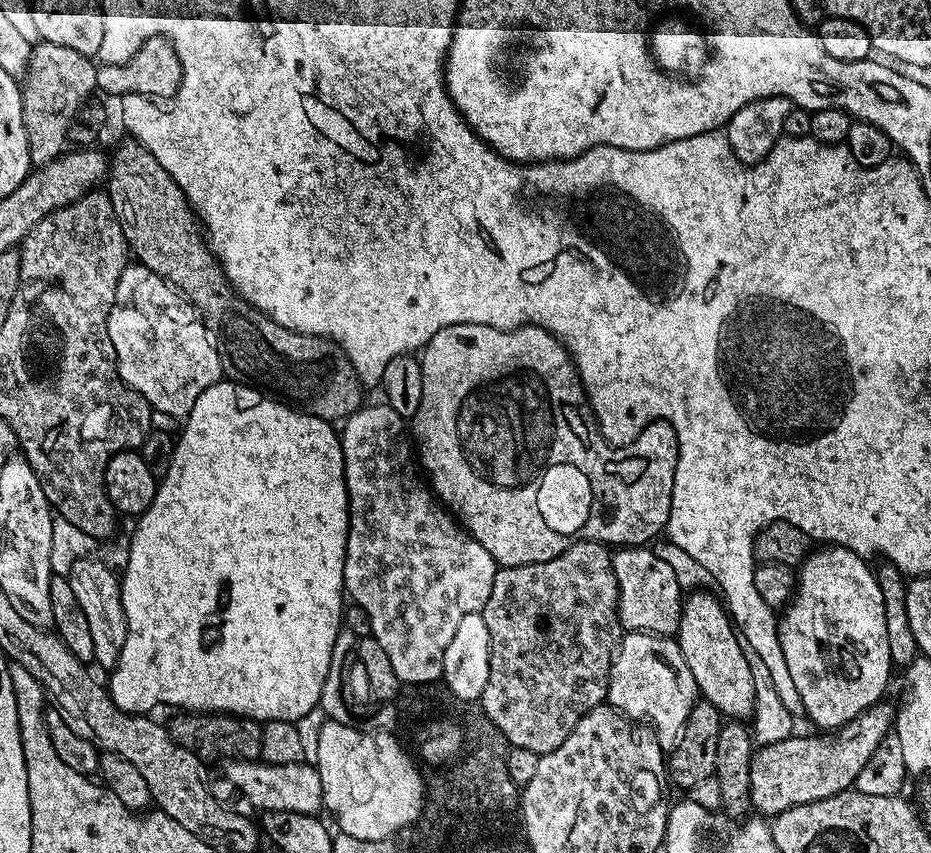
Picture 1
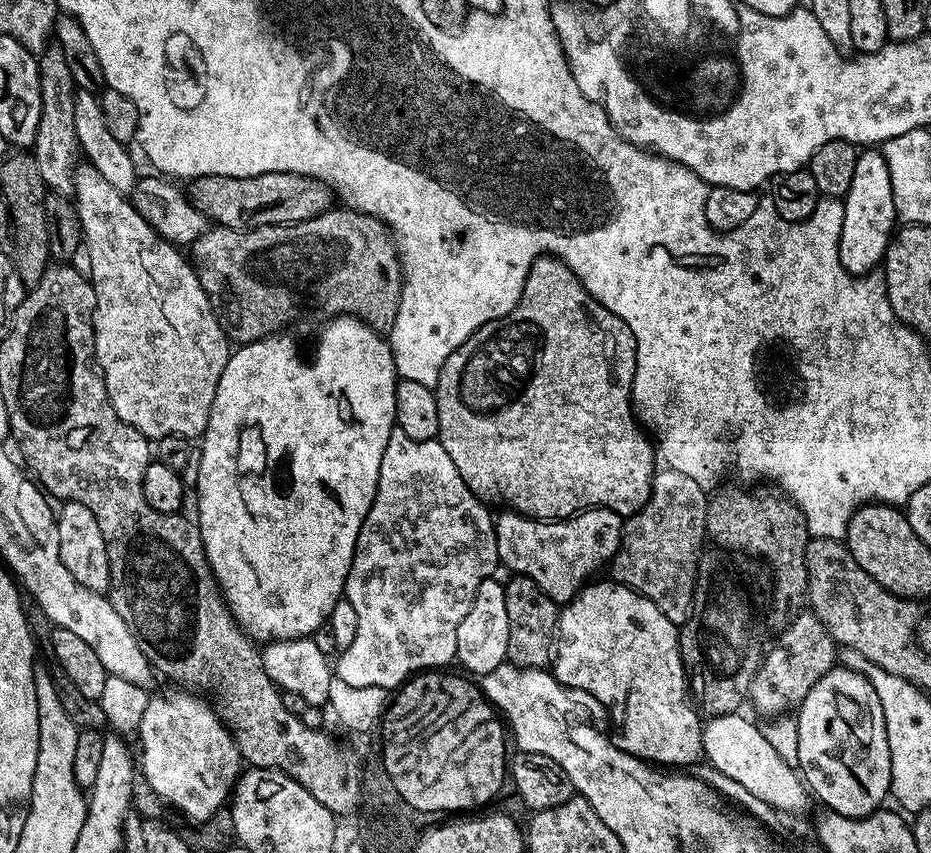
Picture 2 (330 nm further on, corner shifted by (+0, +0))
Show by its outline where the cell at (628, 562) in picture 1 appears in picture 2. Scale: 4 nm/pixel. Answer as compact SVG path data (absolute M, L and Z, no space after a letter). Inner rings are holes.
M586 508L583 512L577 512L576 515L569 516L566 520L530 520L528 517L520 515L519 512L511 510L501 512L504 513L502 513L501 516L497 515L494 520L496 526L496 545L498 546L498 554L500 555L500 564L503 565L503 567L508 567L510 570L509 573L530 578L558 606L570 603L570 601L578 595L580 589L585 587L585 585L595 577L592 575L594 575L603 564L605 567L605 565L611 561L612 557L616 555L617 550L620 549L620 538L624 534L624 520L617 512L612 512L609 508Z

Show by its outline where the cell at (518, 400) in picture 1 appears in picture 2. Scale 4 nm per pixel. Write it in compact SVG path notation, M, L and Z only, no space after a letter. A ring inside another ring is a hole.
M539 256L532 264L514 310L470 334L470 338L466 338L466 342L462 342L462 346L458 346L458 350L454 350L450 358L446 358L434 389L438 402L440 445L446 450L446 454L450 454L454 466L458 466L462 482L470 486L477 498L485 502L497 500L504 504L500 506L507 506L530 520L566 520L586 508L609 508L622 518L627 518L646 506L652 493L652 477L658 468L657 449L653 441L652 444L648 441L647 434L643 432L645 429L634 411L632 383L635 369L636 339L630 326L626 326L626 322L618 318L618 314L593 298L584 288L584 283L576 277L574 270L570 270L570 266L563 264L557 256Z

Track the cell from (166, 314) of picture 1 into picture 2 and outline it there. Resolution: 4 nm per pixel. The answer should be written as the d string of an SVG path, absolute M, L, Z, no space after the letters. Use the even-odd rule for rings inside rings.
M85 163L77 171L74 177L74 203L81 222L83 243L86 245L86 250L88 248L88 264L92 267L92 272L90 271L92 289L96 292L96 309L92 315L96 363L100 375L104 377L108 400L114 406L118 418L122 418L122 422L134 426L134 430L138 430L152 442L167 436L200 438L203 437L206 426L210 422L210 410L214 406L214 394L218 390L218 378L222 378L222 370L226 370L226 362L230 355L228 334L208 291L200 284L200 279L196 276L196 269L190 263L189 257L179 247L156 232L148 224L147 218L143 216L135 203L127 204L124 200L127 200L125 193L114 190L114 186L110 186L110 182L106 182L106 178L102 178L102 174L98 174L98 170L92 164Z

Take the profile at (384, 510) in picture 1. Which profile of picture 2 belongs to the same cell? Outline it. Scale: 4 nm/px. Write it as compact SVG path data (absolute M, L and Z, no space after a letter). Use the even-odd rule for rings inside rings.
M393 428L390 434L390 442L386 442L386 450L382 454L382 466L378 470L378 490L374 494L374 502L362 522L362 530L358 534L358 542L354 550L352 565L348 571L348 580L344 583L344 596L354 606L358 614L358 630L354 642L346 646L340 653L337 660L334 660L335 679L342 682L350 682L350 686L378 686L389 690L399 689L405 680L425 671L440 670L451 665L456 660L456 647L458 646L458 626L466 614L470 614L470 606L478 594L478 586L482 586L484 580L493 575L492 572L500 564L500 555L496 545L496 526L493 513L488 513L489 505L480 500L462 482L462 474L458 474L458 466L450 454L440 445L439 439L415 440L410 438L400 428Z

